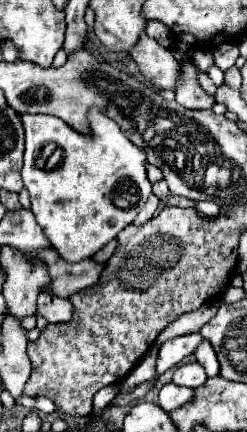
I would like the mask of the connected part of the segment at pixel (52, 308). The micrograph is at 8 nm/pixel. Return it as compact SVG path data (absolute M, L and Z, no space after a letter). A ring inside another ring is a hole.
M41 292L37 298L37 314L41 314L51 324L69 322L73 314L73 306L67 298L59 298L49 292Z

